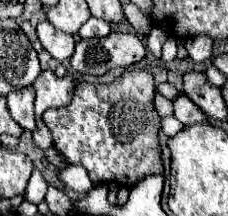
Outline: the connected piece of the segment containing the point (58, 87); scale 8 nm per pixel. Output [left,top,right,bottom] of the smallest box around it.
[32,70,74,118]

